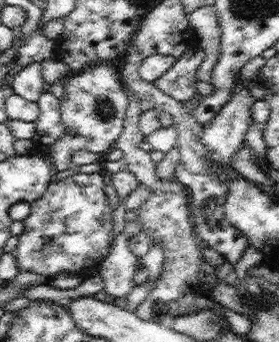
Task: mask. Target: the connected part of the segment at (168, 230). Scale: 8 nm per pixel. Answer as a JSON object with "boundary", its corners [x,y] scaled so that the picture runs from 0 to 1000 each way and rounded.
{"boundary":[[[466,281],[466,304],[444,339],[444,380],[423,398],[416,421],[401,427],[409,439],[437,444],[437,468],[452,474],[452,497],[466,497],[487,526],[502,532],[502,550],[538,556],[538,573],[516,579],[523,591],[502,596],[480,620],[495,632],[487,649],[502,649],[502,684],[530,684],[538,690],[538,719],[566,713],[581,725],[588,743],[588,778],[581,778],[581,801],[552,836],[552,848],[538,848],[538,877],[573,877],[573,883],[631,883],[638,871],[667,865],[681,854],[681,842],[710,825],[703,795],[724,778],[731,754],[724,754],[724,731],[710,725],[710,702],[703,702],[703,678],[688,661],[688,632],[681,632],[681,567],[674,550],[659,550],[631,520],[573,520],[559,515],[559,480],[538,468],[538,444],[502,439],[502,415],[516,409],[516,392],[502,386],[502,310],[495,310],[502,287],[495,281]]]}

